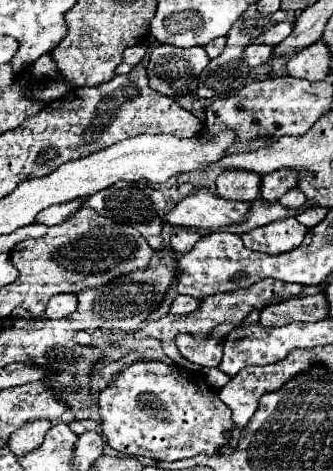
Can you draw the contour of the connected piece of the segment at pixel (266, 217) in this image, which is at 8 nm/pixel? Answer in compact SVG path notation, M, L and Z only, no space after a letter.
M253 200L253 216L249 216L249 224L245 224L245 228L241 228L241 234L247 230L253 230L257 226L281 220L281 218L289 218L295 216L297 212L289 212L289 208L281 208L279 202L265 202L265 200Z

